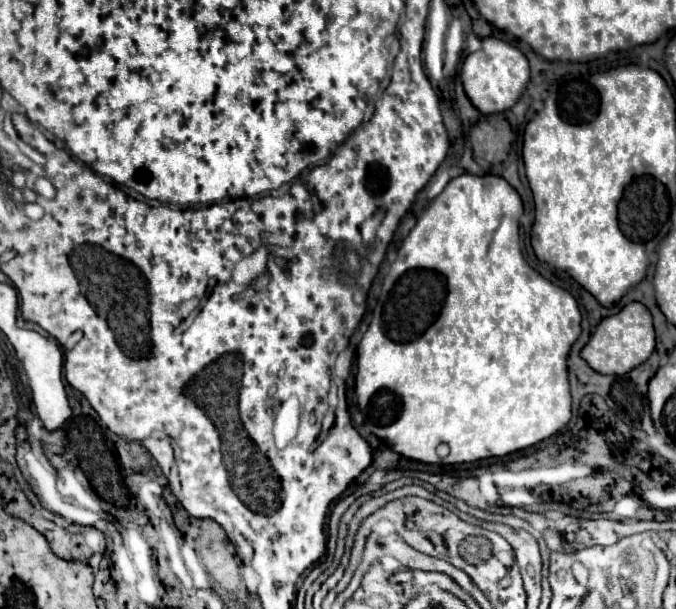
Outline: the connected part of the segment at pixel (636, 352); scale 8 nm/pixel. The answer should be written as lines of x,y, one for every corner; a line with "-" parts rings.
628,303
620,313
600,321
594,335
580,351
580,357
602,375
626,375
640,363
644,363
654,351
654,327
652,315
642,303

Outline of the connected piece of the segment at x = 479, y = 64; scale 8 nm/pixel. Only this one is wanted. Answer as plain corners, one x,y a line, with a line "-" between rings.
494,37
482,39
482,49
470,53
462,65
464,91
468,99
472,101
472,105
484,115
510,109
518,101
522,91
526,89
528,79
530,79
530,67
524,53
516,49
514,45
494,39

